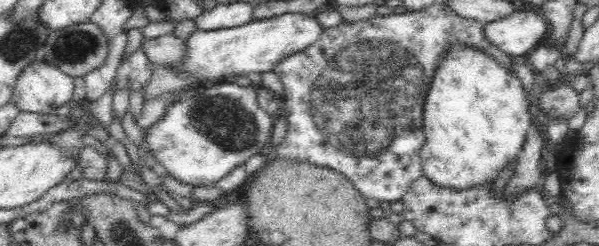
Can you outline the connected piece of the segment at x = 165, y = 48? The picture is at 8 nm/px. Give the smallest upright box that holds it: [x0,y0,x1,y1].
[139,33,185,67]

